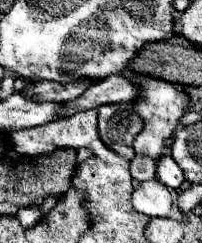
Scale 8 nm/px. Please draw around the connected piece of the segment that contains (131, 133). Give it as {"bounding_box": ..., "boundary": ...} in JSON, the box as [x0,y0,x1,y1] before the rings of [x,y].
{"bounding_box":[99,102,143,160],"boundary":[[[133,102],[123,104],[103,104],[99,110],[99,134],[101,140],[121,156],[129,160],[135,158],[133,140],[143,130],[143,120],[133,108]]]}

